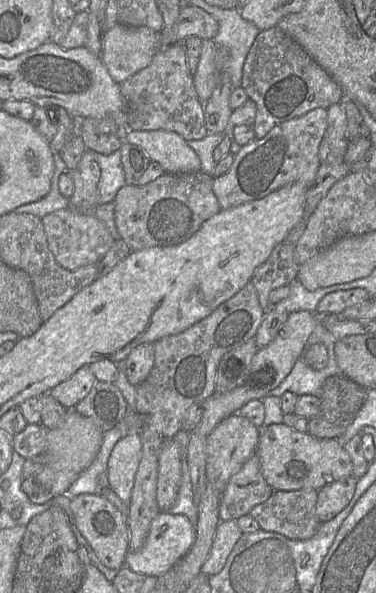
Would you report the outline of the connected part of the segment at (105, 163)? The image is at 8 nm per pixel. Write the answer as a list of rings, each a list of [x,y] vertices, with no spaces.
[[[119,149],[110,155],[92,151],[92,154],[101,169],[98,183],[99,204],[113,202],[118,190],[126,185],[121,151]]]

